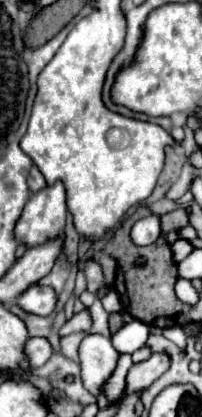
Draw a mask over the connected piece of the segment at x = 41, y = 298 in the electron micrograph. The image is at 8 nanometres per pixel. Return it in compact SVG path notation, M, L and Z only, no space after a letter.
M36 283L18 295L16 305L34 315L50 315L56 307L56 293L52 287L42 287Z

